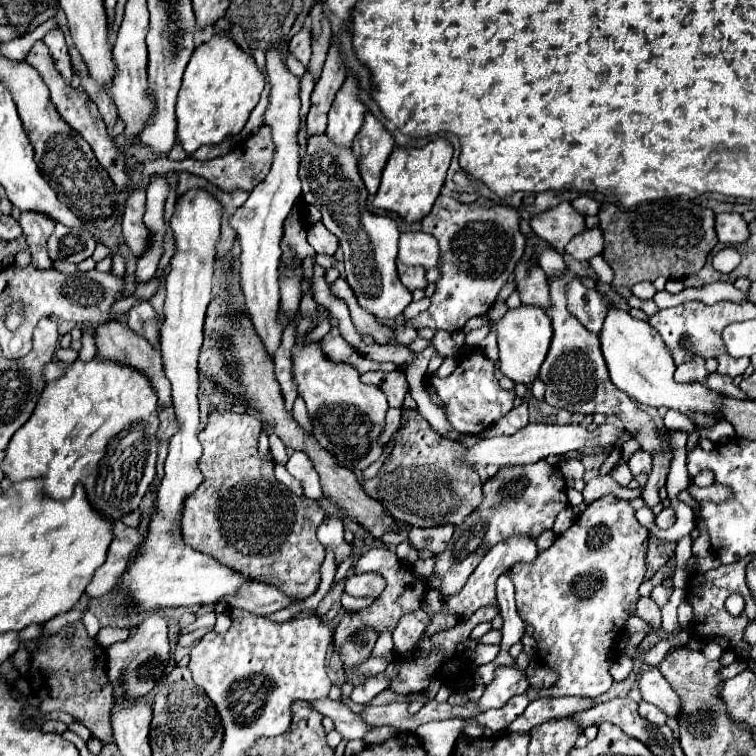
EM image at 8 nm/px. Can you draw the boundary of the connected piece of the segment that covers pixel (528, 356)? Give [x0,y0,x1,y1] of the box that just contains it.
[490,305,550,383]

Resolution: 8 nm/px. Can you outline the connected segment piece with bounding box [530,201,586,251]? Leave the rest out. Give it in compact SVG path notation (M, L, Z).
M562 201L560 205L532 215L530 219L532 231L546 239L556 251L564 251L564 247L570 243L570 239L584 231L584 215L580 215L568 201Z

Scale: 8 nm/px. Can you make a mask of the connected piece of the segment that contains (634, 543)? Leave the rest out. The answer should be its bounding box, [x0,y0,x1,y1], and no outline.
[512,495,648,701]

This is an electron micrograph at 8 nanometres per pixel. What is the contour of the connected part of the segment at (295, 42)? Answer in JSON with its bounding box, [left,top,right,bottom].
[290,27,312,65]

